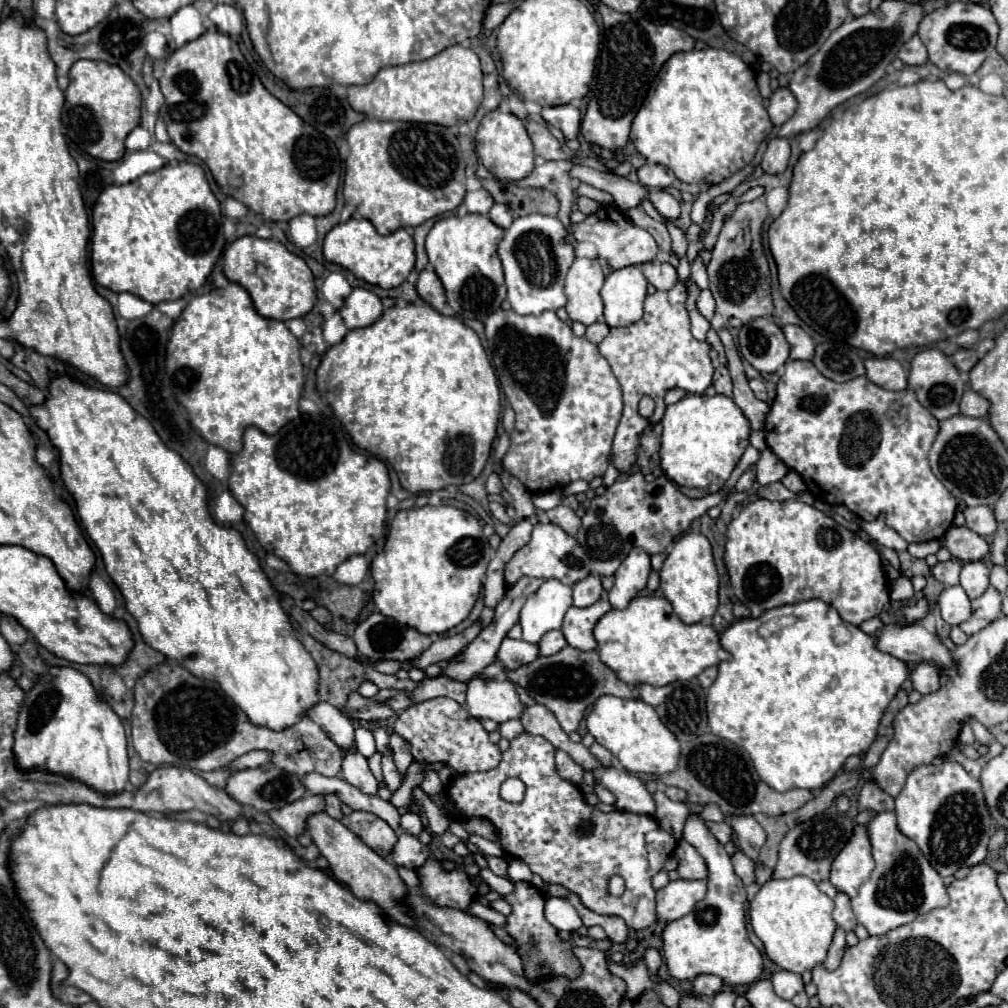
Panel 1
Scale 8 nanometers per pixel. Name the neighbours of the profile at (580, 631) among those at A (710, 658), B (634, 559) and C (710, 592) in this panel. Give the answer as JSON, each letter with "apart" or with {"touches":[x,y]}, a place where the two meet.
{"A":{"touches":[594,628]},"B":{"touches":[608,601]},"C":"apart"}

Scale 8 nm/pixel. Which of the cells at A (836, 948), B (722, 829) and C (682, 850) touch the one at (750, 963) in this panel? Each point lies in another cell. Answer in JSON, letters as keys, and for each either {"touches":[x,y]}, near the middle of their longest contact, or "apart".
{"A":"apart","B":{"touches":[714,835]},"C":{"touches":[698,853]}}

